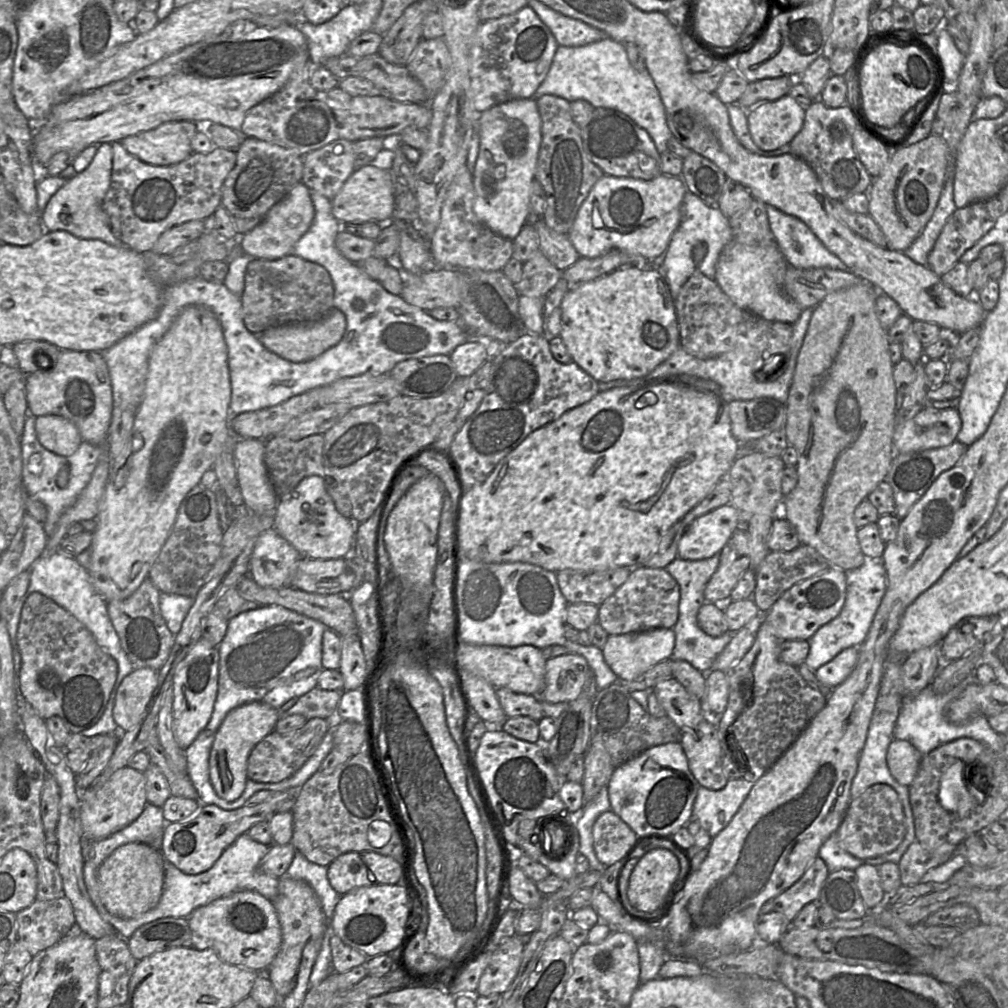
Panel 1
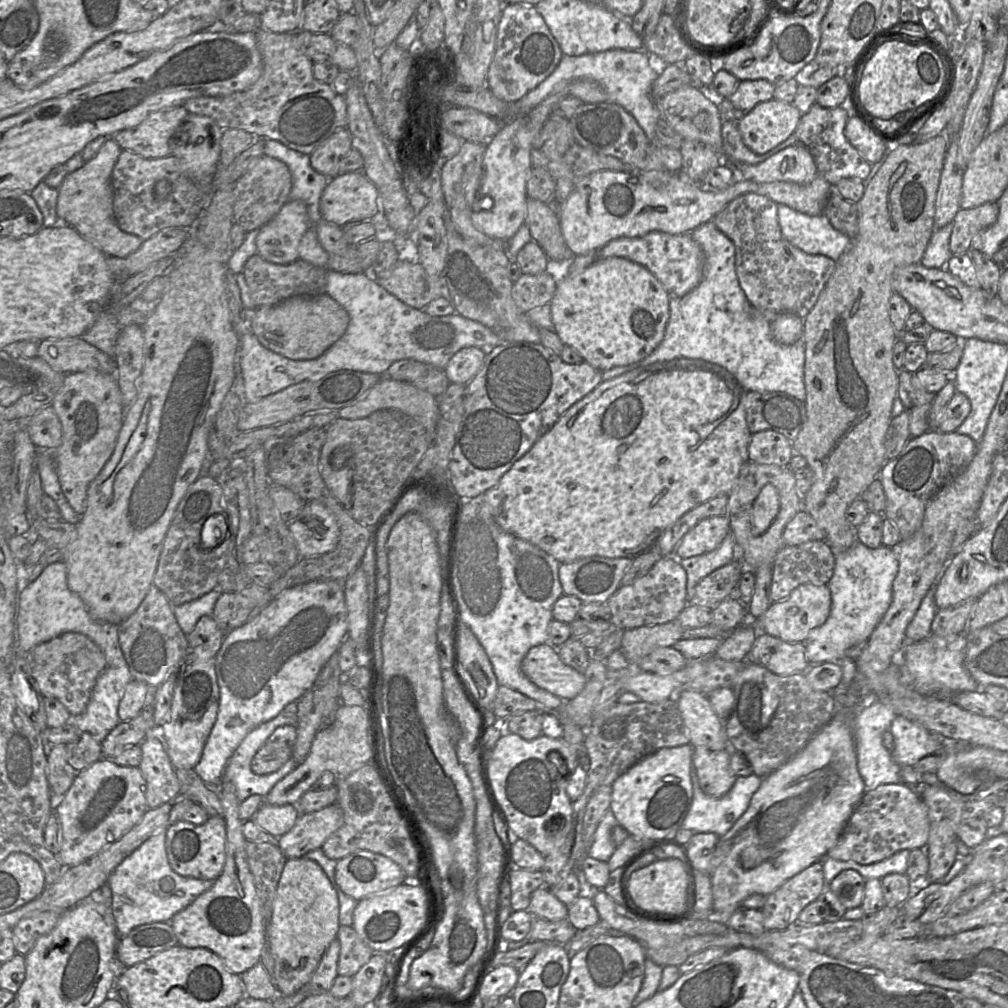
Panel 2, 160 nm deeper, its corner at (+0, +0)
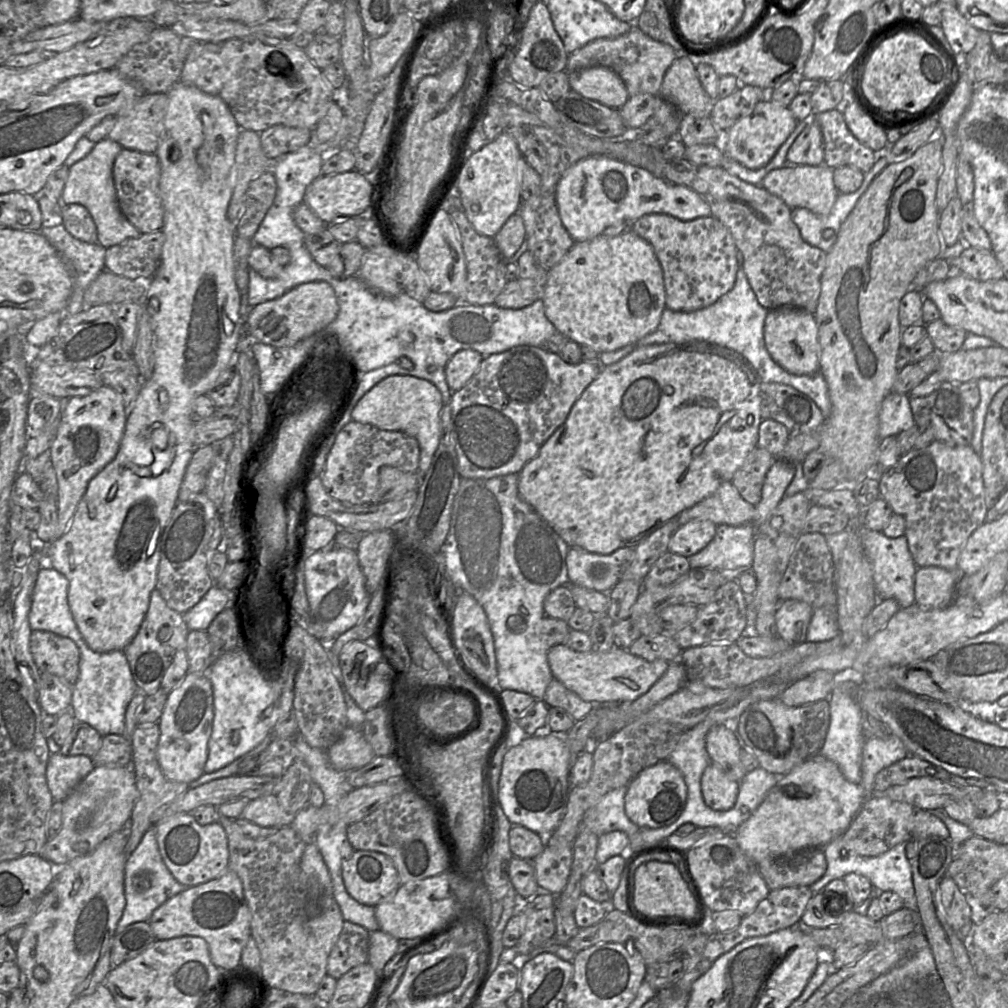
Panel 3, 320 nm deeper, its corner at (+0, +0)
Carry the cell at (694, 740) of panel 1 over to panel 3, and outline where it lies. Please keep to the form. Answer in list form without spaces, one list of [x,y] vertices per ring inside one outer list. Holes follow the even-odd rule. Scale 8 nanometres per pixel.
[[[711,762],[701,776],[701,792],[706,805],[711,809],[729,810],[736,802],[739,782]]]

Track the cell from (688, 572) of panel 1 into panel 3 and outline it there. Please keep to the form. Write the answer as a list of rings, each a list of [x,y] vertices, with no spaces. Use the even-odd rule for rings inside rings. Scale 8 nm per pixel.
[[[719,524],[711,542],[687,557],[691,568],[711,568],[725,573],[738,573],[750,568],[753,561],[755,527],[752,524]]]

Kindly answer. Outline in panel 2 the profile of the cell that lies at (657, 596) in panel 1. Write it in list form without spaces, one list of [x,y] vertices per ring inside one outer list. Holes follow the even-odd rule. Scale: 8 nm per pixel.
[[[674,555],[663,556],[648,573],[632,584],[619,586],[606,605],[611,612],[612,623],[621,629],[632,629],[642,626],[663,624],[676,620],[688,604],[687,575]]]

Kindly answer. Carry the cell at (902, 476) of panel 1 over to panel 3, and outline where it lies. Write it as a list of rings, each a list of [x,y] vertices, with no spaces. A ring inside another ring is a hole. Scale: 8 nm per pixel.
[[[932,441],[923,449],[903,454],[892,467],[878,472],[880,496],[891,506],[893,514],[905,519],[908,548],[918,568],[929,566],[957,570],[961,551],[971,534],[986,521],[988,503],[983,482],[983,464],[980,453],[971,445],[950,446]]]

